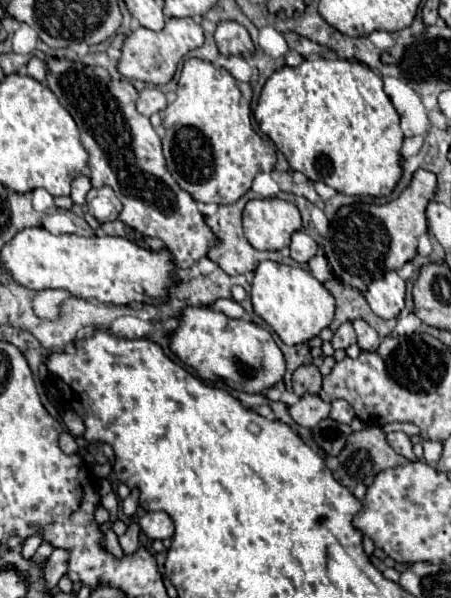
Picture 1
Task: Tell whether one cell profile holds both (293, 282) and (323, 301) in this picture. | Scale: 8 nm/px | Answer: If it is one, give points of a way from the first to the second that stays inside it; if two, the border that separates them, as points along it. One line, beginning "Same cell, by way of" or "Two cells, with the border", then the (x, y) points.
Same cell, by way of (311, 291)

